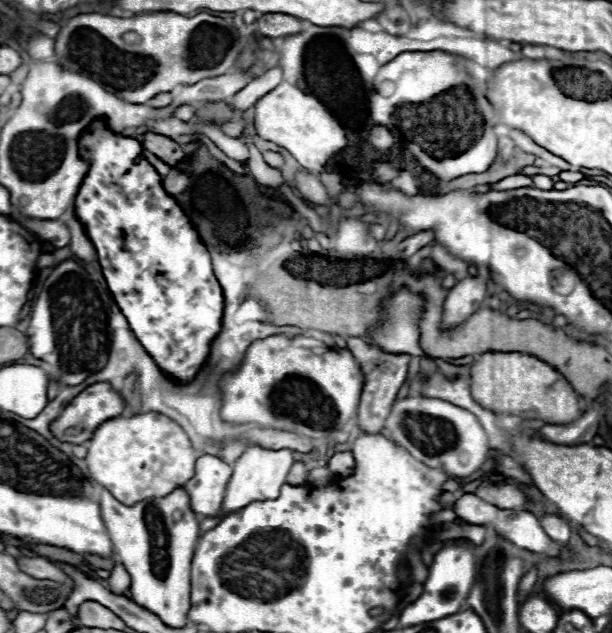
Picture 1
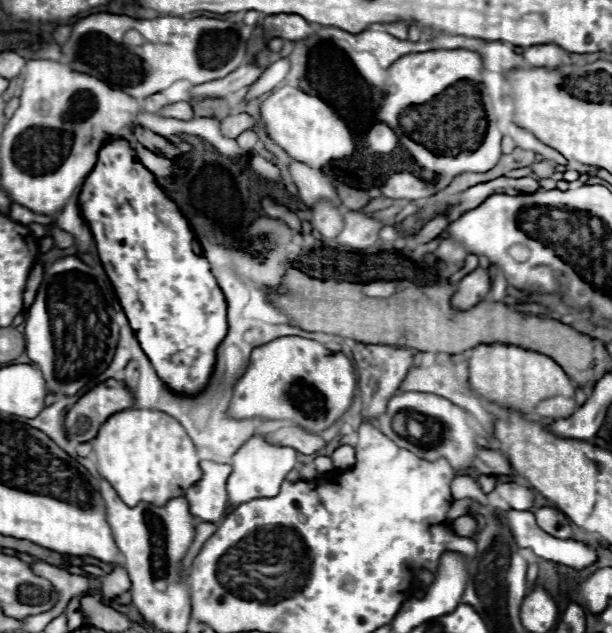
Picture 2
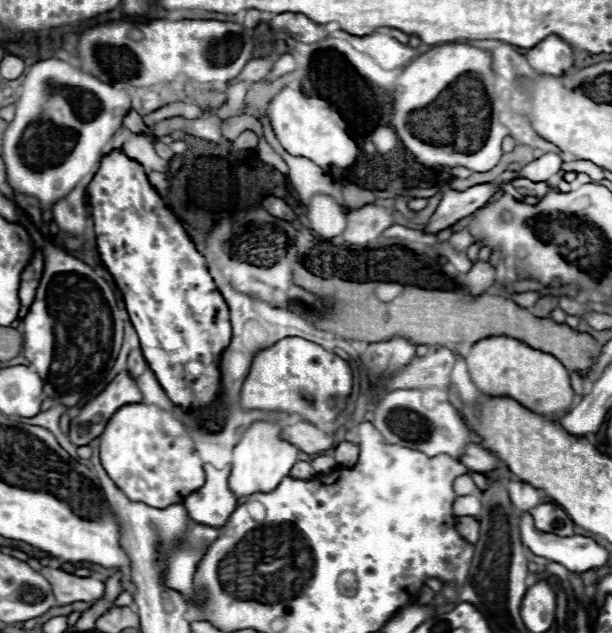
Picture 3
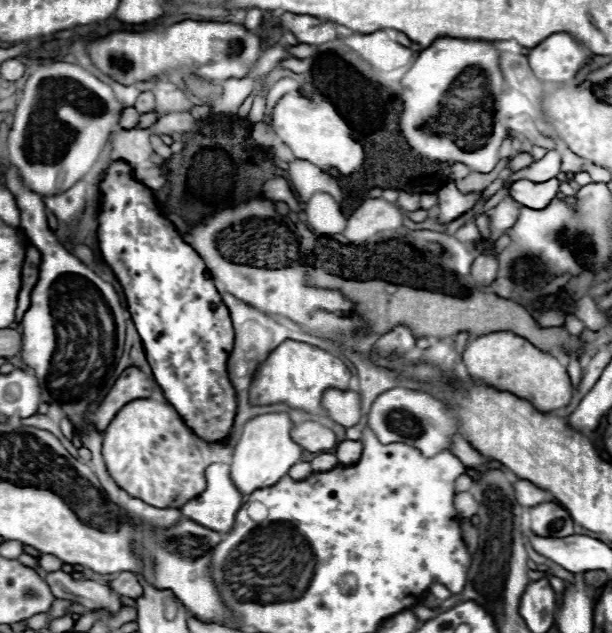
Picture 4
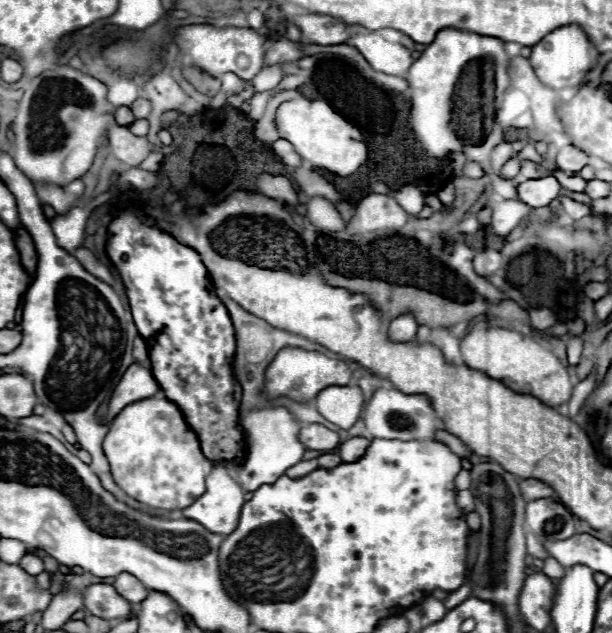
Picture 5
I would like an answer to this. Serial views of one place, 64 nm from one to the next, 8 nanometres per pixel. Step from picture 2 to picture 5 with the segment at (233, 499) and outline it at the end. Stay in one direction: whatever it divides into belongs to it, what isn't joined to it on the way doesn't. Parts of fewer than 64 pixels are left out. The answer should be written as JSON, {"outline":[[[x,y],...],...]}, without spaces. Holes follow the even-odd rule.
{"outline":[[[284,406],[248,410],[242,418],[242,428],[246,432],[248,454],[246,454],[246,460],[242,466],[234,466],[234,476],[240,480],[240,484],[248,492],[258,490],[262,484],[272,484],[274,480],[278,480],[290,466],[298,464],[306,452],[304,444],[298,440],[298,432],[300,432],[302,424]]]}

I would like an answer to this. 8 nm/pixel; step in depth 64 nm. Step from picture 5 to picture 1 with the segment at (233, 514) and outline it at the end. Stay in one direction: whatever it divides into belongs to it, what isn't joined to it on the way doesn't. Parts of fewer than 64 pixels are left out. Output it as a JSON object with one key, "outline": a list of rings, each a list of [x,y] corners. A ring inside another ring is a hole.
{"outline":[[[202,456],[196,462],[196,474],[184,490],[190,496],[190,506],[196,514],[206,518],[220,516],[226,484],[232,476],[232,466],[216,456]]]}

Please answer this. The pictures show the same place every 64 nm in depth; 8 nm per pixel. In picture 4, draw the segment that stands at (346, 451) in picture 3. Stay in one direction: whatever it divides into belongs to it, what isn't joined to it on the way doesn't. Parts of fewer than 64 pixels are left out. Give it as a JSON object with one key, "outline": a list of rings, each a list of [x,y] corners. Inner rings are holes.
{"outline":[[[344,440],[336,448],[336,456],[338,456],[340,464],[350,466],[362,456],[362,448],[364,448],[364,444],[360,440]]]}

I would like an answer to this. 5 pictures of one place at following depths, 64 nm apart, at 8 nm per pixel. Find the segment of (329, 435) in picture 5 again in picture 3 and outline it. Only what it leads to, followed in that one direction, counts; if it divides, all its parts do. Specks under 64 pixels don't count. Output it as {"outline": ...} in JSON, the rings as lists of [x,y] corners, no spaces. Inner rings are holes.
{"outline":[[[298,422],[294,426],[286,426],[284,438],[306,454],[316,454],[332,446],[332,436],[328,436],[324,430],[316,428],[310,422]]]}

